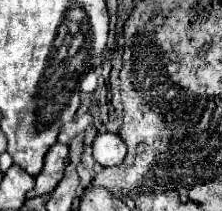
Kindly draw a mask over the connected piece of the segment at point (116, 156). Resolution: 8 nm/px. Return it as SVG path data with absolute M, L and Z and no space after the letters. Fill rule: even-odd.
M102 133L96 135L94 139L94 159L102 165L102 167L114 167L114 165L122 165L128 149L126 143L114 135L114 133Z

